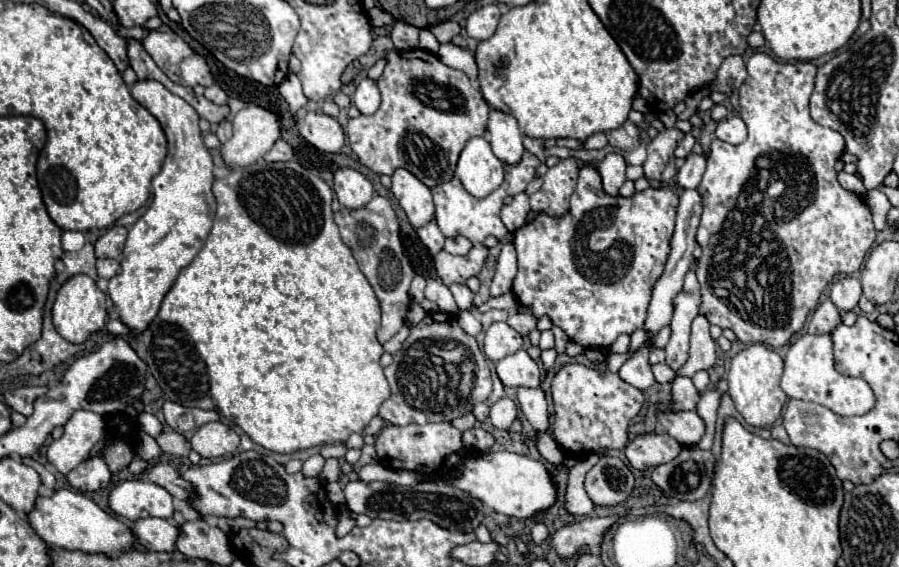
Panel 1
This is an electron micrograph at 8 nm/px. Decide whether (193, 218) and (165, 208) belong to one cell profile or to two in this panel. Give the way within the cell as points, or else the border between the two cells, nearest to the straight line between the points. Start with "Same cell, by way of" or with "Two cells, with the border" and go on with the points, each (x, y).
Same cell, by way of (179, 214)

